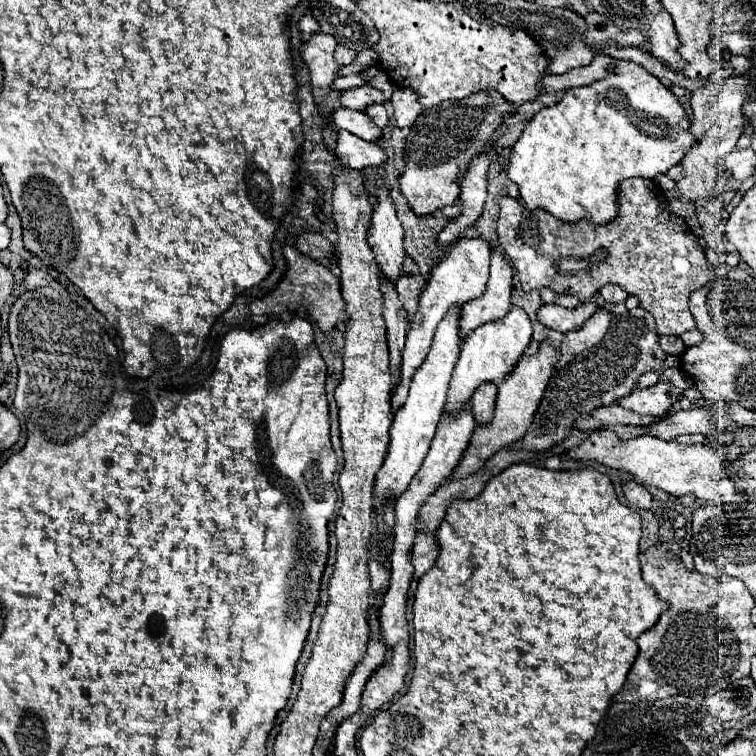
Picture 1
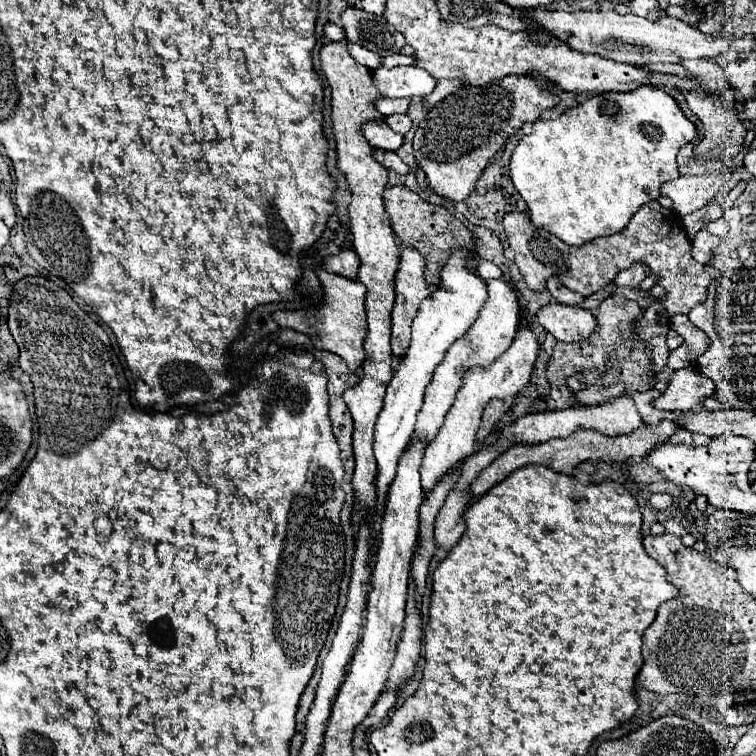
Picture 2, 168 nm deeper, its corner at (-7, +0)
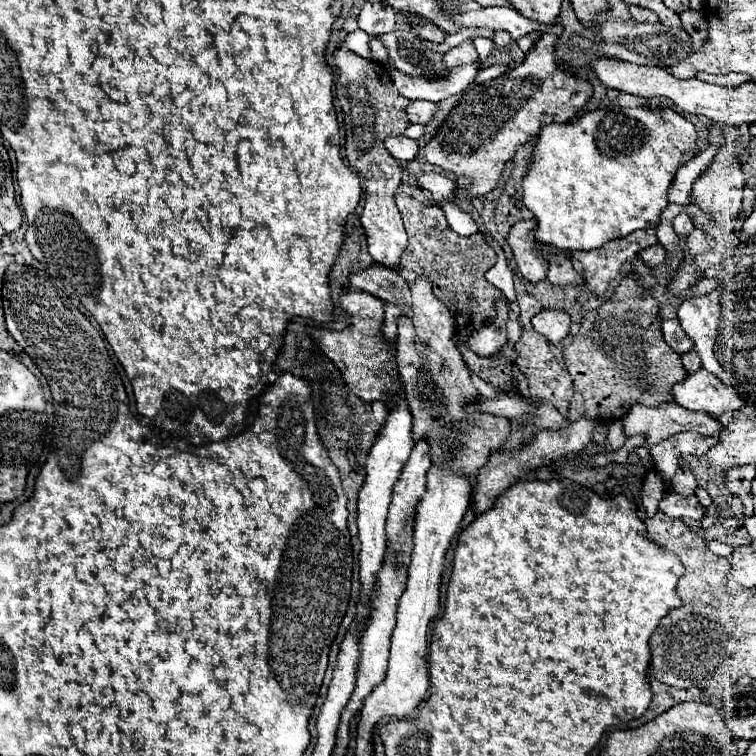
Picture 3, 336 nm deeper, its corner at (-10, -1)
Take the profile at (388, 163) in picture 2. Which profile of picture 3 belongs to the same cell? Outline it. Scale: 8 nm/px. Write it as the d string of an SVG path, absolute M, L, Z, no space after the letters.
M438 173L418 175L418 185L428 191L428 201L432 205L442 205L446 201L452 201L456 187L458 187L454 179L450 179L446 175L438 175Z

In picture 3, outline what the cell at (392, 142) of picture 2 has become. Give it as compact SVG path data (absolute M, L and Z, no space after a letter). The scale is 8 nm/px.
M400 135L400 137L388 137L388 141L386 141L384 145L386 145L388 153L390 153L394 159L402 161L402 163L410 163L410 161L414 161L416 155L418 155L418 141L408 139L408 137L404 137L404 135Z

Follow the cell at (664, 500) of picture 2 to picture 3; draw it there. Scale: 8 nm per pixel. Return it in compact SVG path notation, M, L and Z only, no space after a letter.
M666 493L658 505L658 509L662 513L666 513L668 517L676 517L676 519L694 519L694 521L702 521L704 517L704 507L698 503L696 495L684 497L678 493Z

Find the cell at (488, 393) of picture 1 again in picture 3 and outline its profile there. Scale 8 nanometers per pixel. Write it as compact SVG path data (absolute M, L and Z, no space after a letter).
M428 279L416 281L412 287L414 317L402 315L398 319L396 361L402 373L404 397L412 411L412 437L414 441L428 441L430 459L438 469L476 477L480 467L486 465L492 451L498 451L510 437L510 421L490 413L472 413L464 421L464 397L480 397L472 383L470 371L462 361L454 343L454 317L444 303L436 301Z

